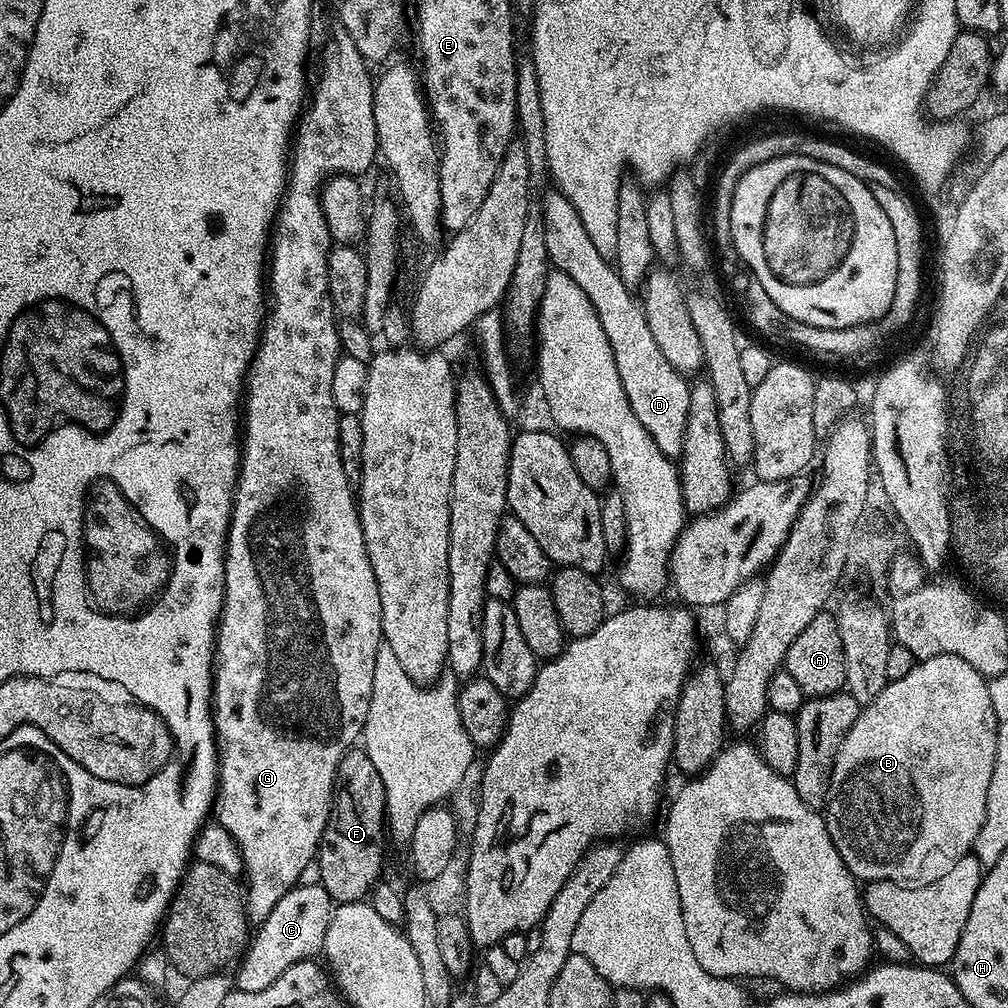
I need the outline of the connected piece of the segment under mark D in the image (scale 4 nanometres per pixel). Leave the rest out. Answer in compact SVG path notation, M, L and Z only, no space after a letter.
M551 190L539 201L542 210L542 222L546 226L546 254L548 263L555 271L565 272L590 298L598 314L599 322L606 331L606 338L610 342L611 352L614 354L615 366L618 367L619 378L622 379L623 389L626 390L628 404L634 411L635 417L651 435L658 448L670 458L679 457L683 453L684 441L687 437L688 416L691 412L691 385L686 382L687 377L673 368L666 356L658 347L648 322L645 318L643 305L634 297L633 289L622 282L619 271L614 267L613 261L606 258L594 246L590 234L586 234L586 226L582 226L582 218L578 210L574 210L572 200L566 198L563 192Z

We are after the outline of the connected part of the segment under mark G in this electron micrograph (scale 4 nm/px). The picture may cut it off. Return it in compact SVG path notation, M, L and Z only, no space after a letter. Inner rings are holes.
M342 27L335 29L336 33L329 38L321 50L320 56L320 73L315 73L314 87L310 92L310 99L303 109L302 115L294 129L294 143L290 148L290 171L288 174L288 187L284 189L284 198L280 201L280 211L276 214L276 223L274 225L274 235L270 240L270 267L266 272L266 308L267 312L264 317L264 326L260 333L260 343L256 346L256 353L252 355L252 365L248 367L246 377L246 395L242 400L242 451L240 454L240 470L236 477L236 491L232 493L232 515L228 517L228 540L224 543L224 604L220 607L220 619L216 630L216 643L214 645L214 667L212 670L212 727L216 737L216 763L218 765L218 779L216 782L216 798L214 801L214 820L220 824L234 838L234 842L240 848L240 857L244 863L243 879L248 879L248 892L246 888L246 907L249 921L253 925L260 925L278 906L278 898L286 894L291 888L300 883L300 875L307 864L314 860L316 850L320 846L320 839L324 833L324 827L328 824L328 816L332 813L332 802L334 793L332 787L336 781L336 771L338 762L348 753L349 748L353 747L361 739L366 722L366 710L370 710L370 698L374 690L374 658L378 654L378 646L383 641L384 631L382 630L382 598L378 598L378 582L374 578L374 570L370 566L370 558L366 554L366 542L362 534L360 525L360 509L358 507L357 497L354 495L353 485L346 476L346 470L343 469L342 458L340 457L339 448L339 420L341 412L336 408L334 398L331 394L331 383L334 379L334 370L337 360L341 358L340 350L340 333L338 331L338 316L332 306L332 299L328 293L328 255L332 253L334 241L328 232L326 218L322 214L320 205L320 190L324 186L324 181L332 176L355 176L363 177L363 172L371 166L375 160L378 160L378 145L376 142L376 127L374 126L374 98L372 89L374 87L374 76L368 73L369 65L358 54L354 42L350 42L350 34Z

